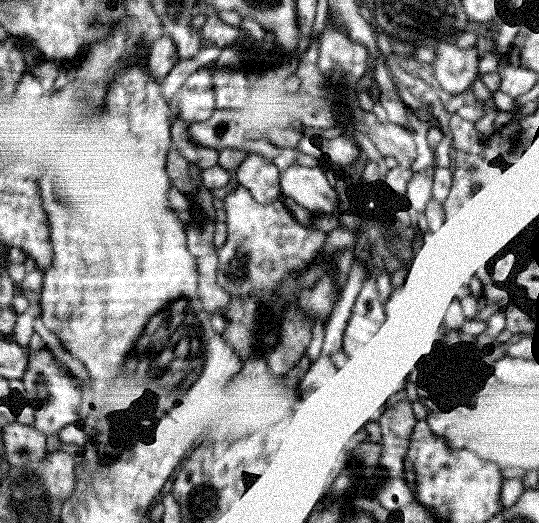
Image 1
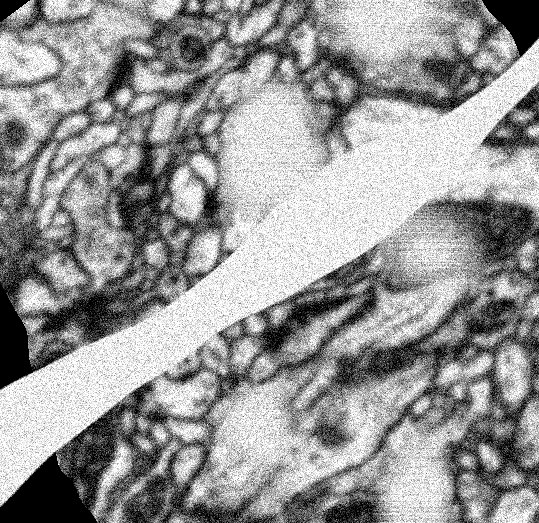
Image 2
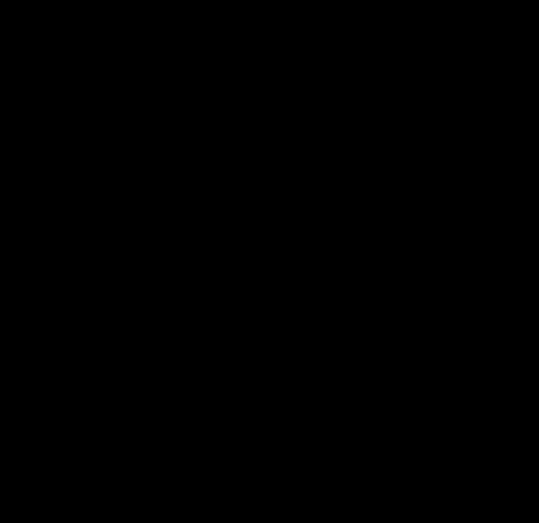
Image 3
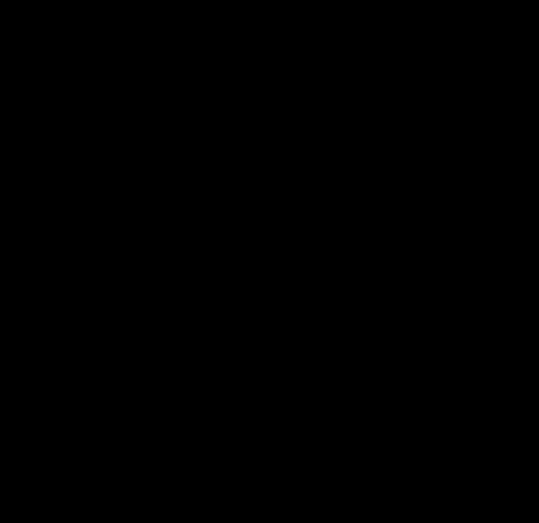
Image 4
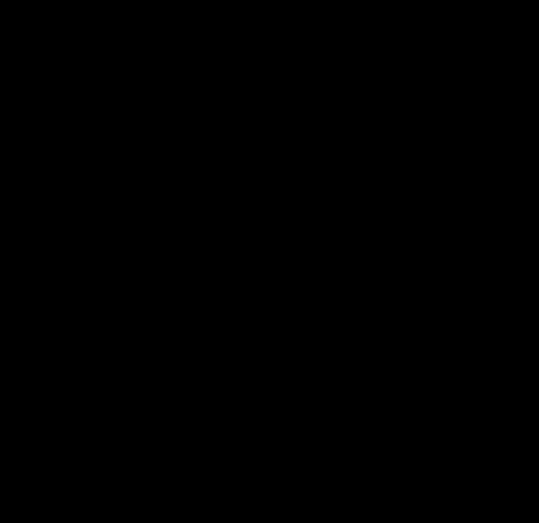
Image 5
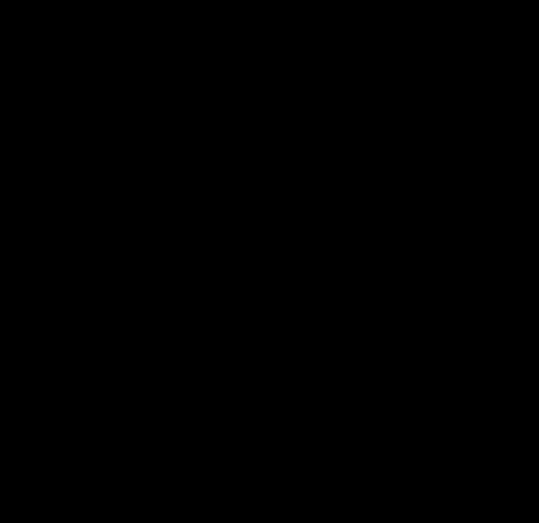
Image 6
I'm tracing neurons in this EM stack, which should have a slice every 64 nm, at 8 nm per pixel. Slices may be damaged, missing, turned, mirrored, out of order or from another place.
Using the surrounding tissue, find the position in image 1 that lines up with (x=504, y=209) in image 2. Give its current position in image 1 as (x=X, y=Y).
(x=121, y=454)

